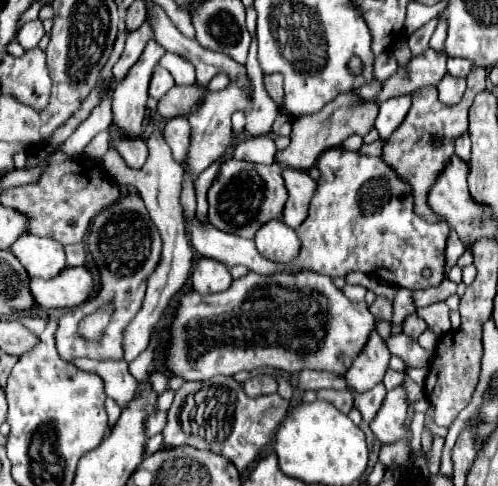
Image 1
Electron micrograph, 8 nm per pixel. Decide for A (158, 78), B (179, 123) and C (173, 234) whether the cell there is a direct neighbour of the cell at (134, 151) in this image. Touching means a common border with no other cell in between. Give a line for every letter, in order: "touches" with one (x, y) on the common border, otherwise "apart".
A: apart
B: apart
C: touches (124, 159)

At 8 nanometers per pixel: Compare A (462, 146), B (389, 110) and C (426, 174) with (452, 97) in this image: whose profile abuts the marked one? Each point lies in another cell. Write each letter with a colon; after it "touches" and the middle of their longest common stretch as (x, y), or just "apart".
A: apart
B: apart
C: touches (451, 104)

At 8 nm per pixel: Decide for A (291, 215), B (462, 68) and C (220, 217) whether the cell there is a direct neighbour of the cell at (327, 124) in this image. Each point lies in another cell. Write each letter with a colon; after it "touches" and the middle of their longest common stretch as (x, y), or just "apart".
A: touches (292, 169)
B: apart
C: touches (280, 164)

